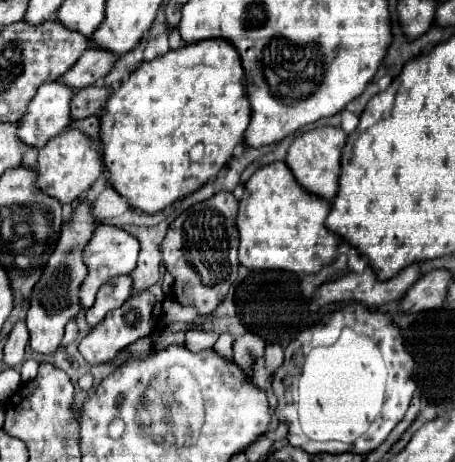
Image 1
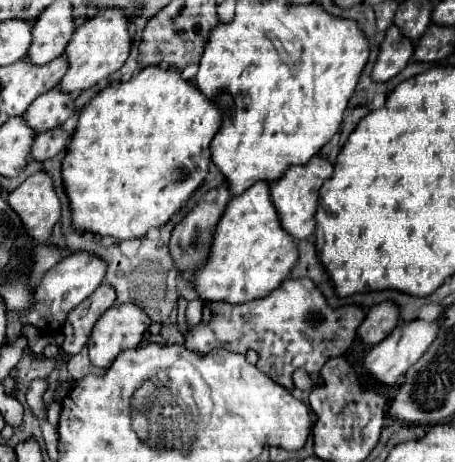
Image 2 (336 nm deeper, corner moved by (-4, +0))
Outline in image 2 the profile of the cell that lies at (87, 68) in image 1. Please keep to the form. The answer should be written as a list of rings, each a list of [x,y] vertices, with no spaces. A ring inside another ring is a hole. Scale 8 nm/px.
[[[50,89],[48,93],[40,95],[24,113],[26,125],[38,135],[50,129],[60,127],[74,111],[74,97],[62,95],[58,89]]]

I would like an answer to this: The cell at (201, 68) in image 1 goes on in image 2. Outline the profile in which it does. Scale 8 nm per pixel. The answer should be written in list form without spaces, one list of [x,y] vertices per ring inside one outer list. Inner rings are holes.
[[[146,67],[130,81],[102,89],[80,109],[78,125],[62,159],[62,185],[70,201],[72,227],[82,233],[124,241],[146,237],[150,227],[168,223],[206,177],[210,141],[220,129],[224,111],[230,111],[226,95],[218,97],[216,103],[206,99],[198,87],[184,81],[176,69]]]

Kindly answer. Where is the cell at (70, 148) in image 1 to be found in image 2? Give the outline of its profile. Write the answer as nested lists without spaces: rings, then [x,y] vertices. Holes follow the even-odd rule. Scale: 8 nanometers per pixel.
[[[44,171],[30,175],[6,197],[6,201],[18,213],[34,243],[44,245],[50,239],[52,227],[60,219],[60,199],[54,193],[50,175]]]

